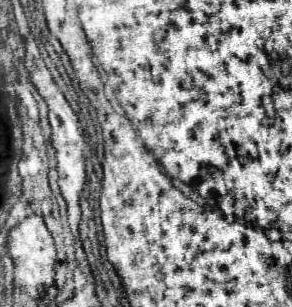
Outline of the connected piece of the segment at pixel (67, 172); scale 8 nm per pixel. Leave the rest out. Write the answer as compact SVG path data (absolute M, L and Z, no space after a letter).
M24 34L24 40L26 40L26 68L30 72L30 78L32 78L32 84L38 88L40 96L46 100L48 104L48 110L50 110L50 126L52 126L52 146L56 150L56 160L58 160L58 174L60 174L60 190L62 190L62 196L66 200L66 206L68 206L68 224L70 224L70 230L76 238L76 258L78 258L78 264L80 266L88 266L88 260L86 260L86 254L84 254L84 248L82 248L82 242L78 238L78 222L80 222L80 196L82 196L82 188L84 188L84 180L86 180L86 174L84 174L84 152L86 152L86 140L84 140L84 134L82 134L82 126L80 126L80 120L78 120L78 114L72 110L72 106L68 104L68 100L64 98L64 94L60 92L60 88L52 82L50 78L50 72L40 56L40 50L34 42L34 38L30 34Z

